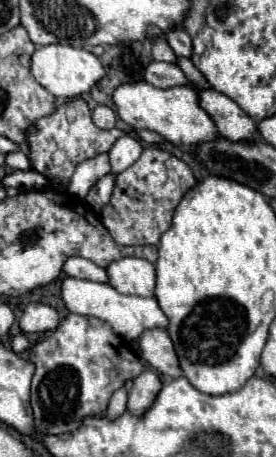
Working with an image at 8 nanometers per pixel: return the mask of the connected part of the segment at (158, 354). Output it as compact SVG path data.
M160 328L146 330L136 342L142 350L142 360L146 360L154 370L172 378L182 376L182 368L178 364L174 344L166 330L160 330Z

